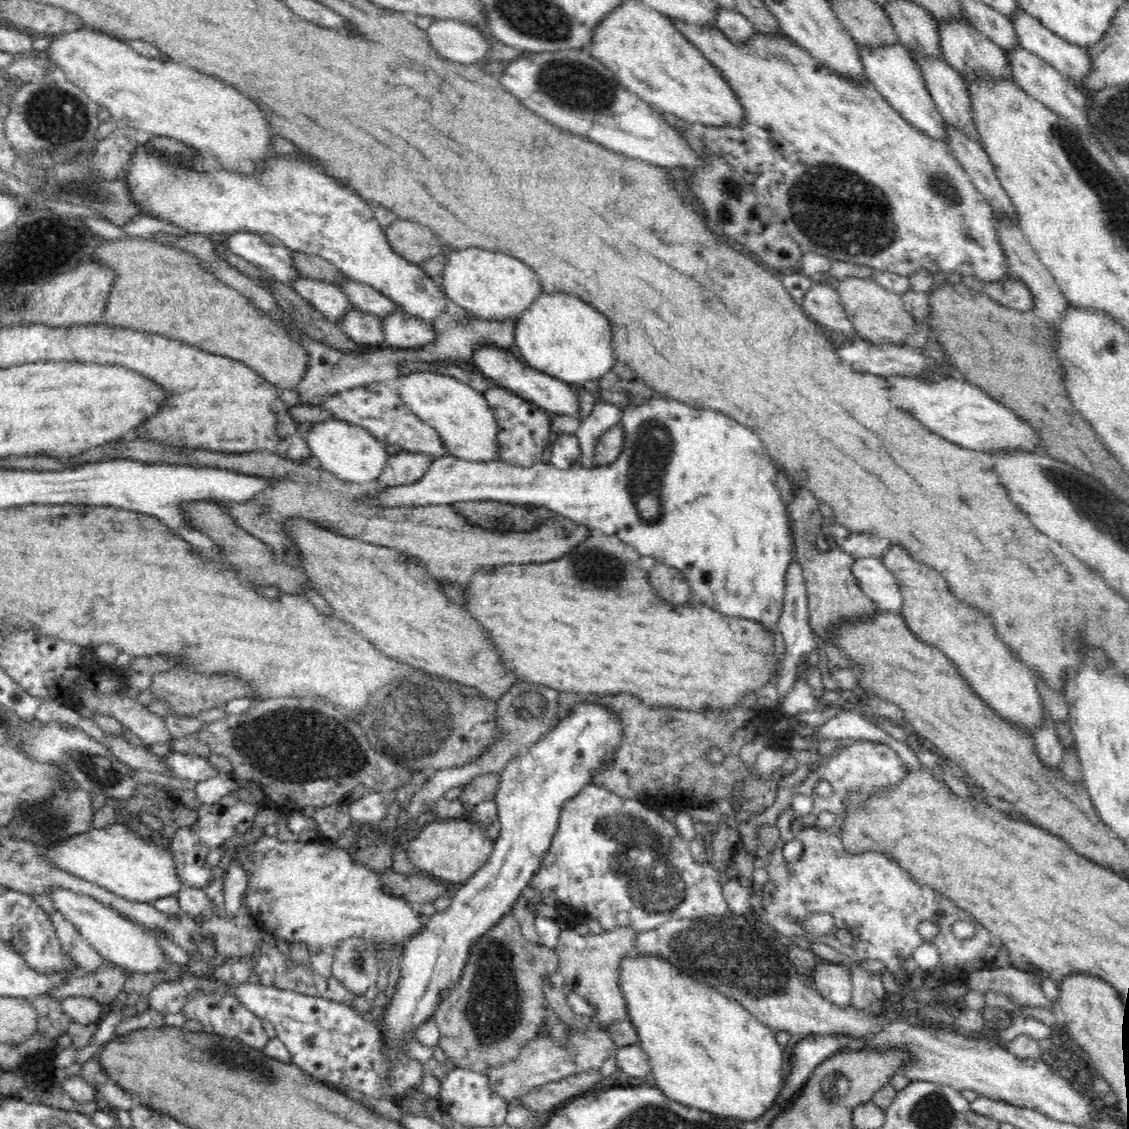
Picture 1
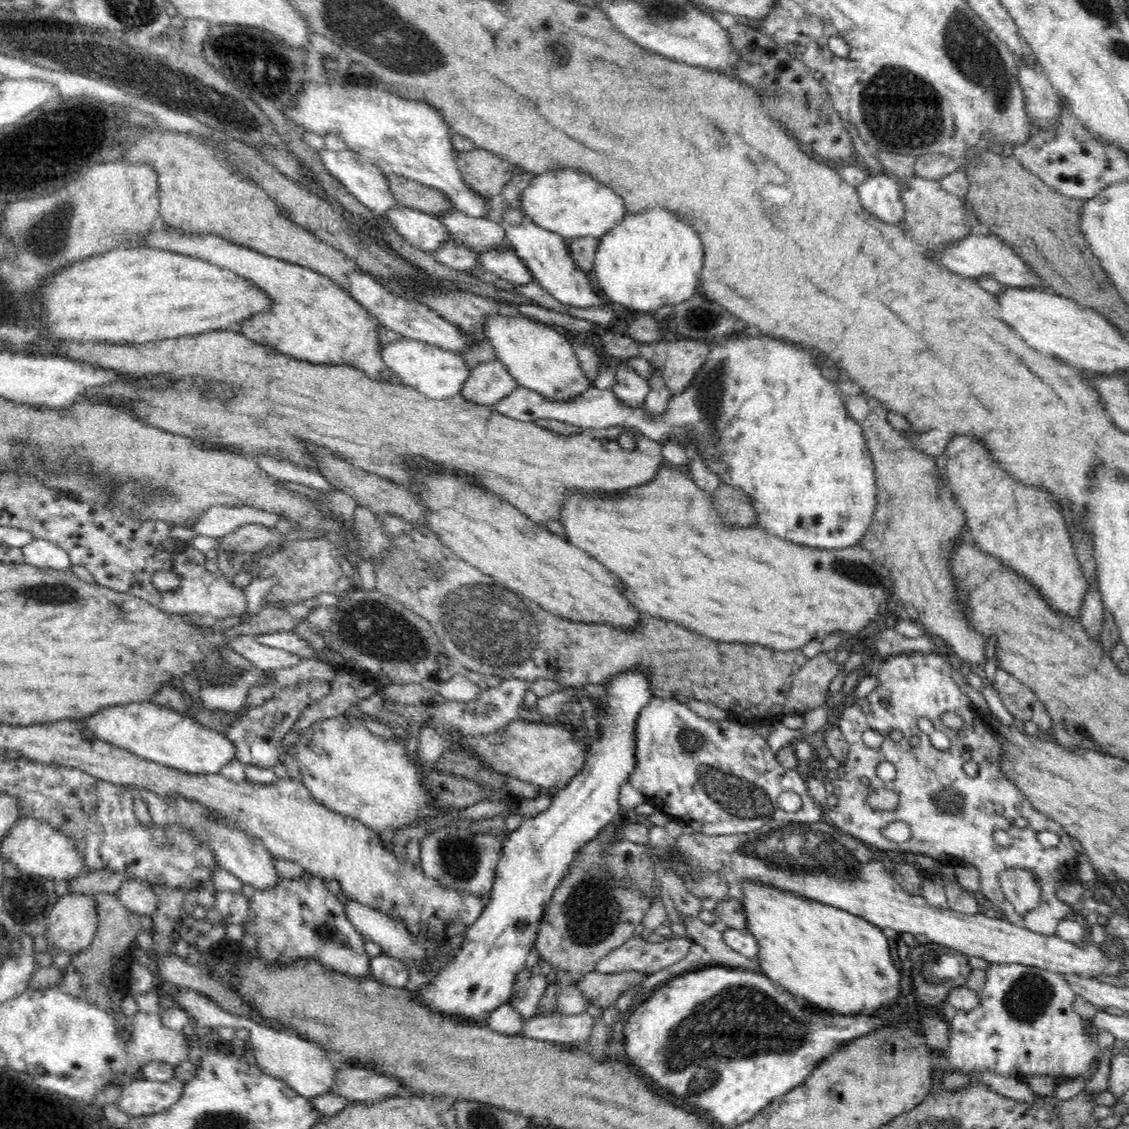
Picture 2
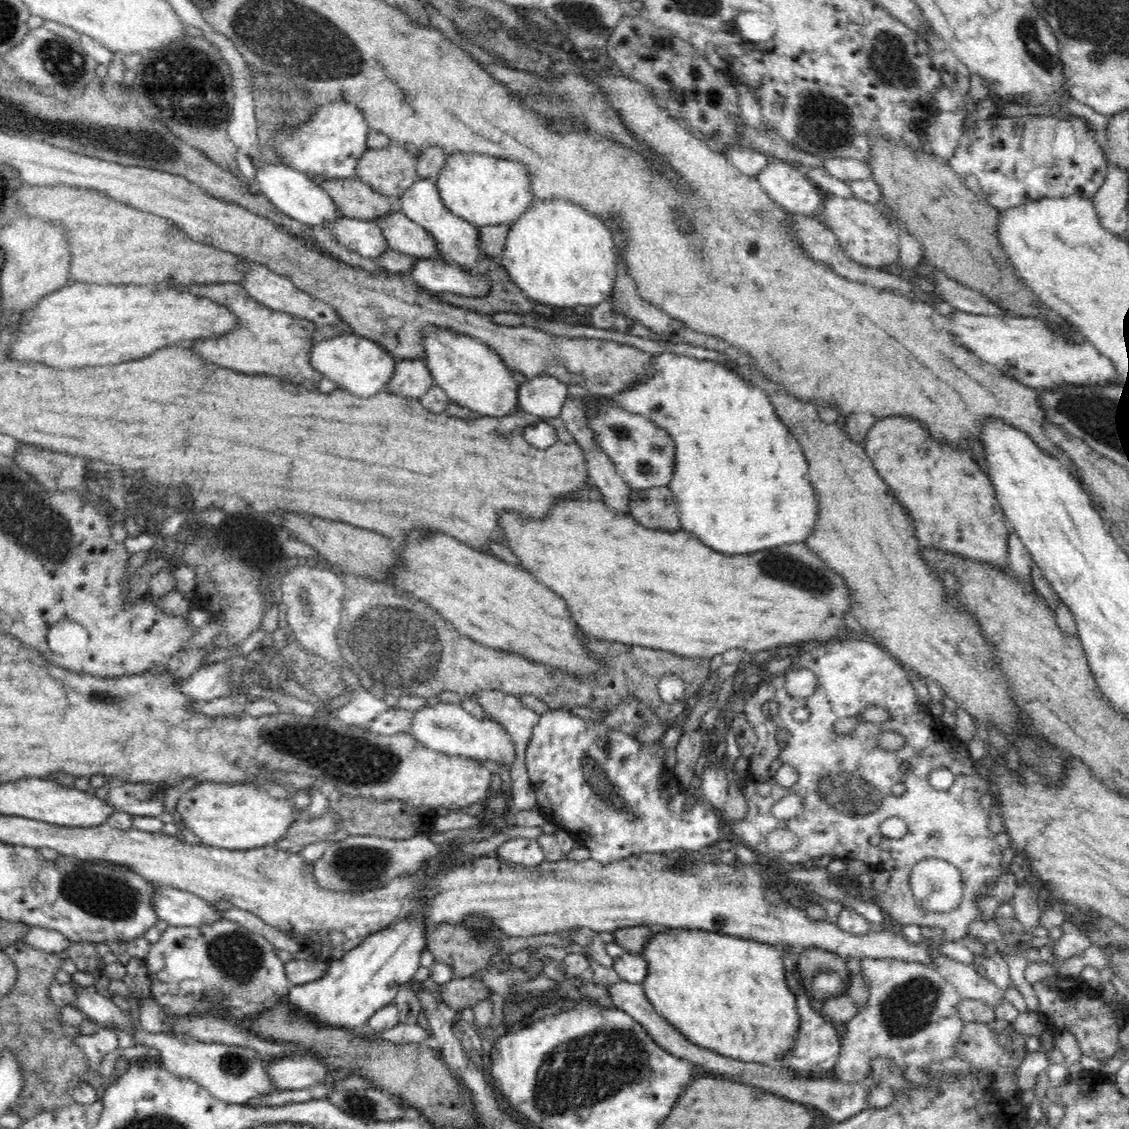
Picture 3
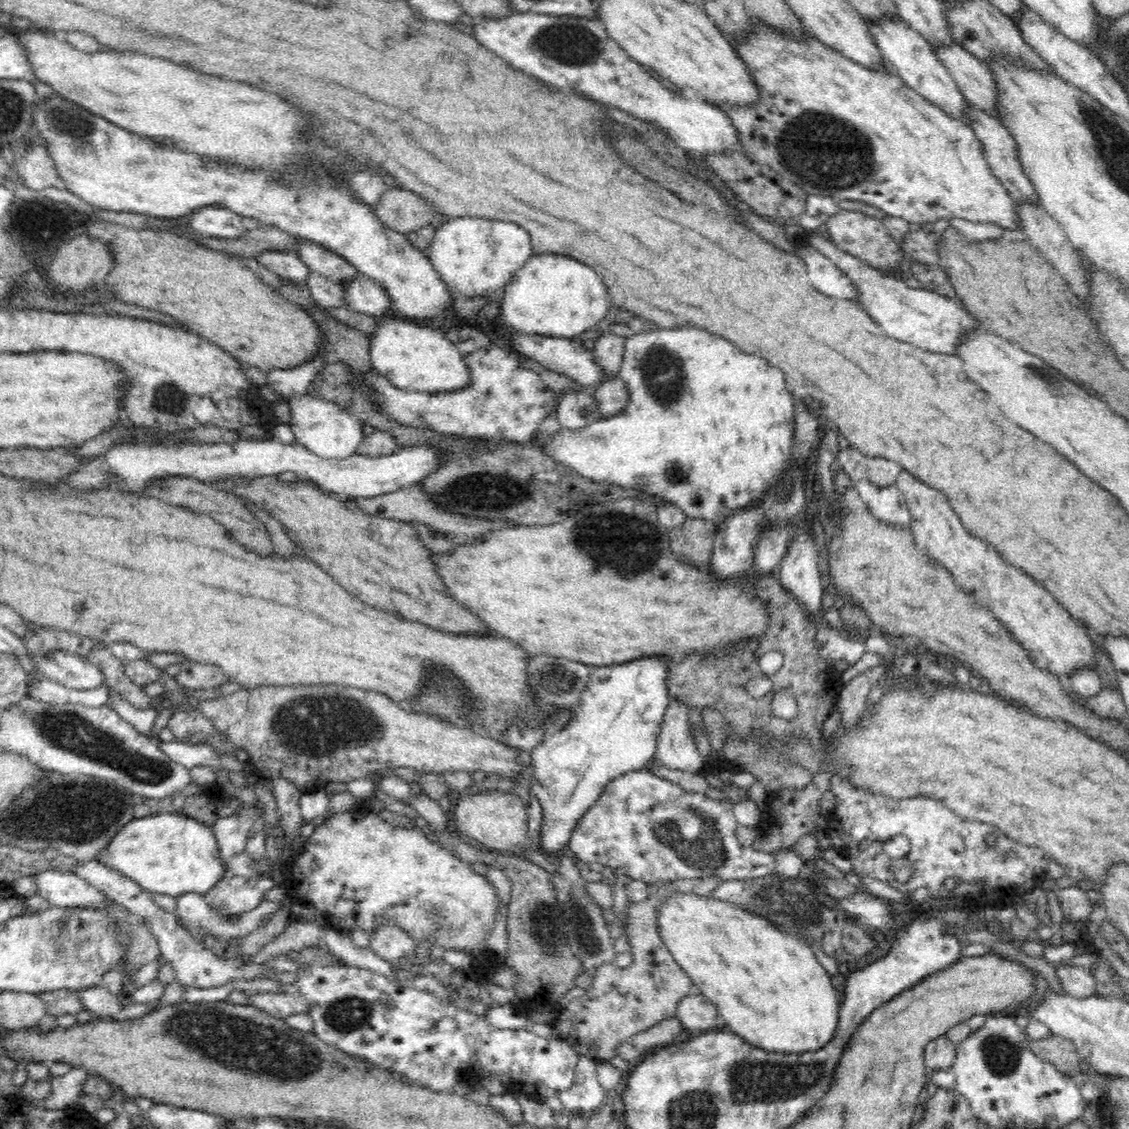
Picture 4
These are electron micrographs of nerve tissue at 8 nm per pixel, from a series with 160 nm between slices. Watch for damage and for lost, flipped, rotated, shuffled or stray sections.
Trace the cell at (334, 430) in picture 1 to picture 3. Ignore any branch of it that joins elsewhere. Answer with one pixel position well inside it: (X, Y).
(362, 367)

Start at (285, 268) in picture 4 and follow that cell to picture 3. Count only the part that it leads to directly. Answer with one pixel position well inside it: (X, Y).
(362, 236)

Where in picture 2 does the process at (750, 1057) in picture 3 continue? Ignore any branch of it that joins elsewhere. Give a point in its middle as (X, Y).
(836, 960)

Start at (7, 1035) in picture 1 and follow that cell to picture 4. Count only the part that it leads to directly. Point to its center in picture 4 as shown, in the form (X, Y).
(14, 1011)

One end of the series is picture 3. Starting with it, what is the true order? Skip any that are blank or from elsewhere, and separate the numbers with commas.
3, 2, 1, 4

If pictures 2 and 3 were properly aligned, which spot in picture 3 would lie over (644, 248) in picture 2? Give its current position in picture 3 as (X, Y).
(548, 240)

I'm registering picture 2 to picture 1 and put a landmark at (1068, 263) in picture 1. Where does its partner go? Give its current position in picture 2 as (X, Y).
(1115, 146)

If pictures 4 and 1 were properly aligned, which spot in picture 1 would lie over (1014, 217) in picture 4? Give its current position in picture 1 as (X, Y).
(1027, 292)

